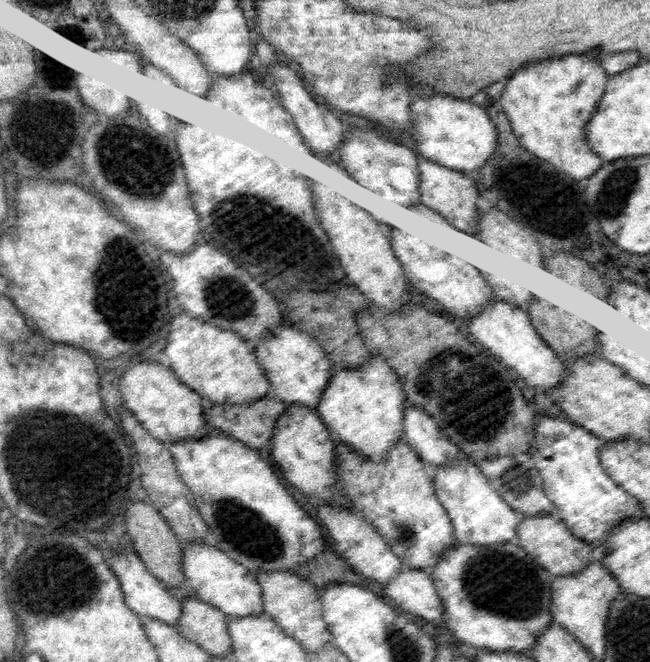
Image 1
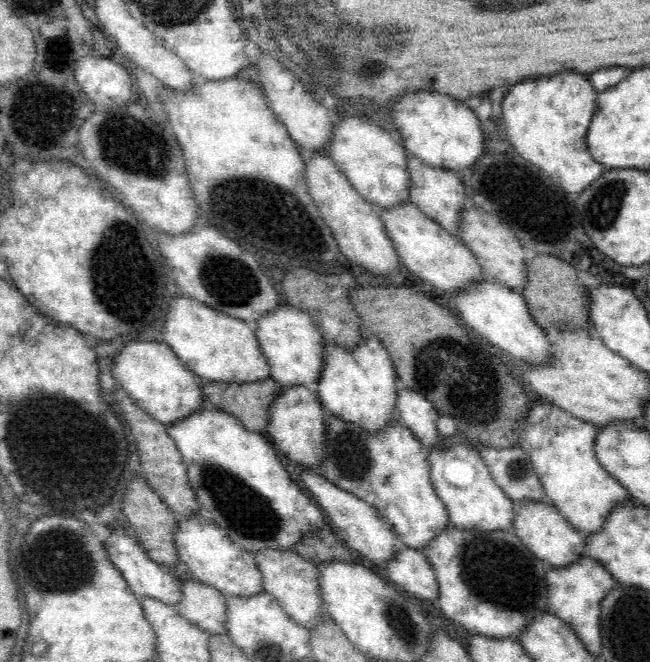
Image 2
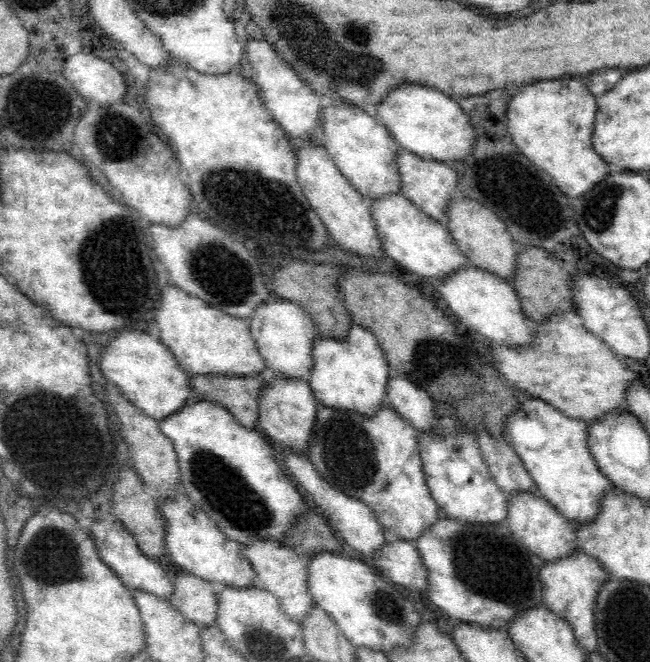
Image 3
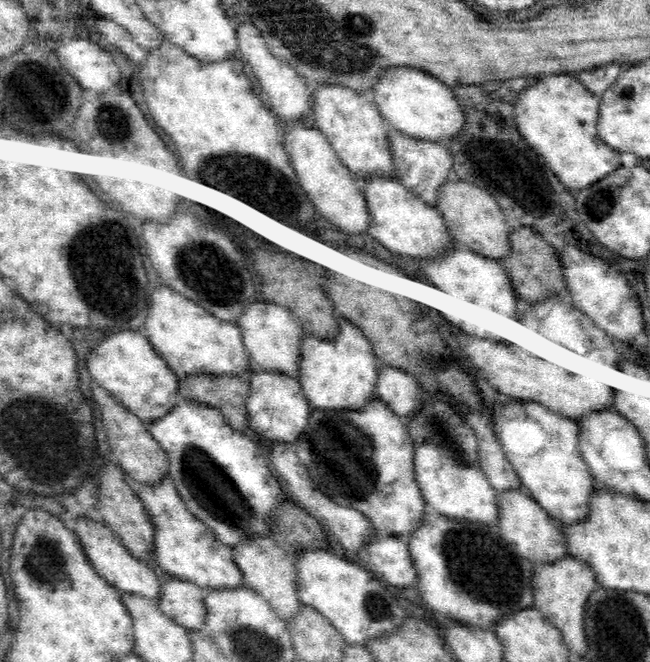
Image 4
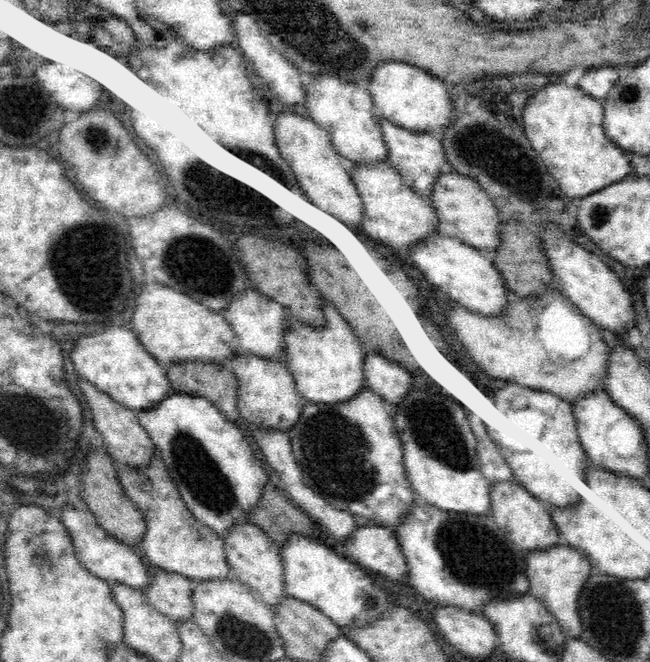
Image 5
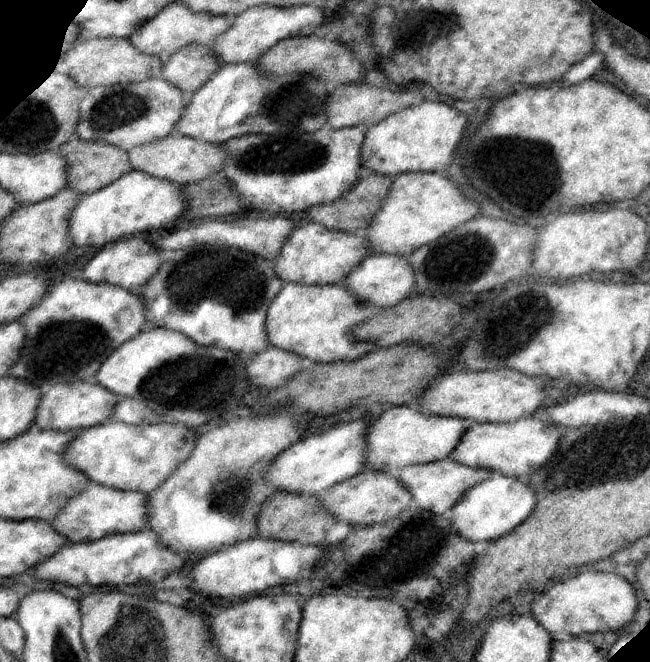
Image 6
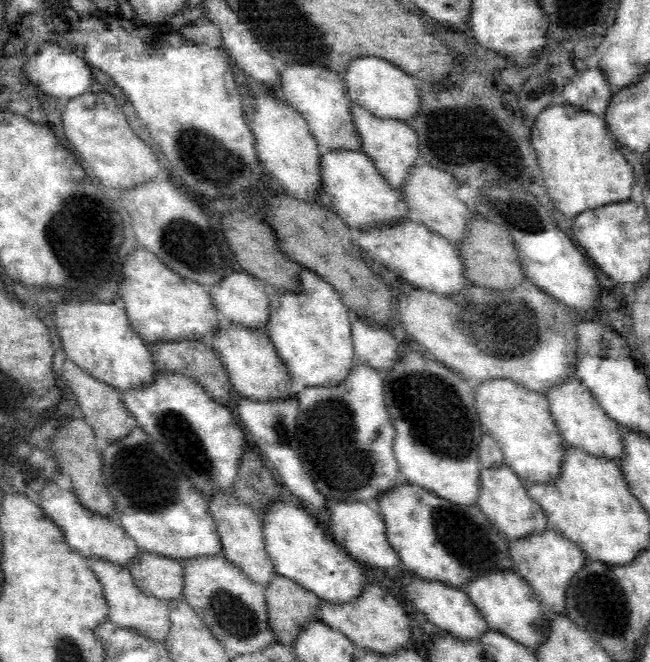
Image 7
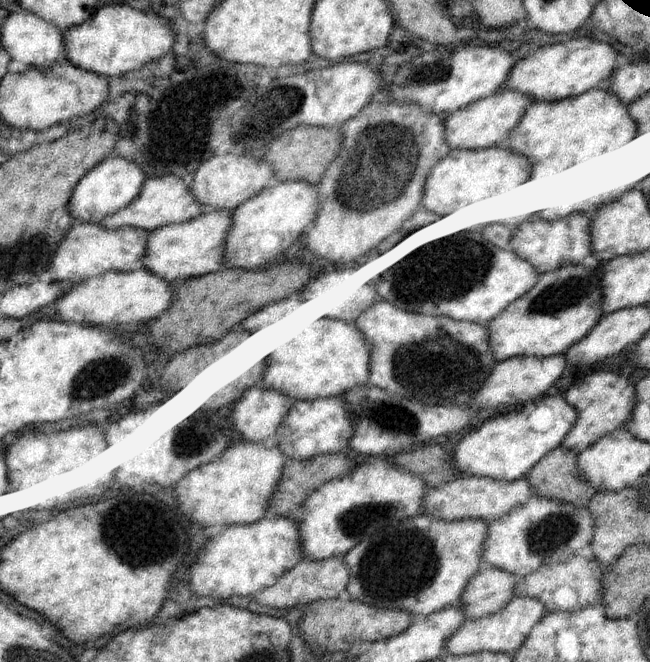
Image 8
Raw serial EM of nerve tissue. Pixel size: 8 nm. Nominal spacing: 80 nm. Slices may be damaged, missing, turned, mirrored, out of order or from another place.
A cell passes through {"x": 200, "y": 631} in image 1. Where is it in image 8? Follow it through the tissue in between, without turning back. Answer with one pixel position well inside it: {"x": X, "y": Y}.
{"x": 490, "y": 590}

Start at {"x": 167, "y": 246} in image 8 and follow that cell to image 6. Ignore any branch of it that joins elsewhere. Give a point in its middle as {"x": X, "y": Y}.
{"x": 399, "y": 435}

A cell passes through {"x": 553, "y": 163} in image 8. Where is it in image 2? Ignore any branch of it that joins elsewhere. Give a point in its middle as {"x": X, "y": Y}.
{"x": 643, "y": 548}

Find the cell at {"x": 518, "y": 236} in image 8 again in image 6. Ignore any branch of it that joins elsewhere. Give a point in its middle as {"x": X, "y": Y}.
{"x": 82, "y": 403}

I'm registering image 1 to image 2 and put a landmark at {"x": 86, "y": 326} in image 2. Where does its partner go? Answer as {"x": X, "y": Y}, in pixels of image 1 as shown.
{"x": 80, "y": 337}

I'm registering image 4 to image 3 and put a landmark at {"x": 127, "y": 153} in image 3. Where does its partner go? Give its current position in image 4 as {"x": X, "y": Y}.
{"x": 130, "y": 145}

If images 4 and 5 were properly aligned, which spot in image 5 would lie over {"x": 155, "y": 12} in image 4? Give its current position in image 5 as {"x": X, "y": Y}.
{"x": 159, "y": 11}

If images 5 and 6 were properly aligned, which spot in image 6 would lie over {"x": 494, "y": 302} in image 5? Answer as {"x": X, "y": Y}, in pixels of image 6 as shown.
{"x": 260, "y": 482}

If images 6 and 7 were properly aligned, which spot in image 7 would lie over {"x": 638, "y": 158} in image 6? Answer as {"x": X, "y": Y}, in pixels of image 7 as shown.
{"x": 17, "y": 150}

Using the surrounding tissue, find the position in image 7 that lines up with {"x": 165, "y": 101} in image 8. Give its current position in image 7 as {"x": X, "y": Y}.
{"x": 475, "y": 104}

